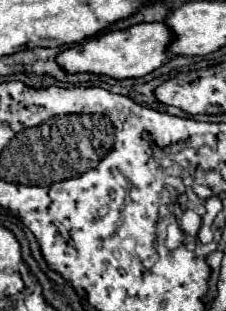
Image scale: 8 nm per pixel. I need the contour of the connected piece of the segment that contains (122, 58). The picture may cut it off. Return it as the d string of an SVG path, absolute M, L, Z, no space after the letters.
M138 23L126 31L108 31L96 37L90 37L76 47L68 47L56 55L56 63L70 75L74 73L94 73L108 75L112 79L132 79L144 77L168 61L166 47L172 39L172 33L164 23Z

